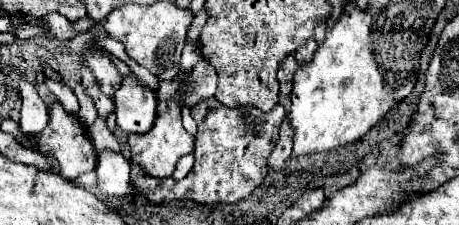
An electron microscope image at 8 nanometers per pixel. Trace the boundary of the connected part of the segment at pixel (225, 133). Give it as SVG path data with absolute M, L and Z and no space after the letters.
M209 97L191 107L191 115L199 129L195 137L195 165L189 175L181 181L175 181L173 177L157 181L151 177L141 177L137 167L131 163L133 185L139 187L143 195L157 205L171 201L197 201L213 205L247 199L267 175L267 157L279 139L279 127L285 117L283 105L275 105L275 109L265 113L251 105L229 109L215 97Z

